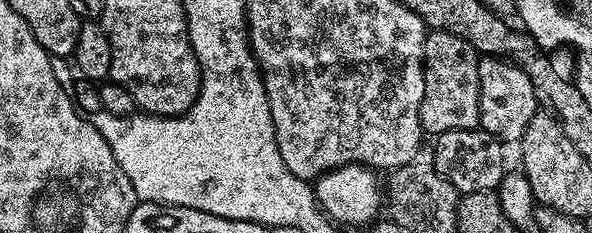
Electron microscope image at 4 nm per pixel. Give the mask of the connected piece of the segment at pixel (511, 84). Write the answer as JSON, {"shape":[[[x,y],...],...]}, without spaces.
{"shape":[[[484,55],[478,63],[478,83],[480,84],[479,128],[494,135],[502,143],[523,141],[526,127],[538,111],[536,92],[526,71],[515,61]]]}

